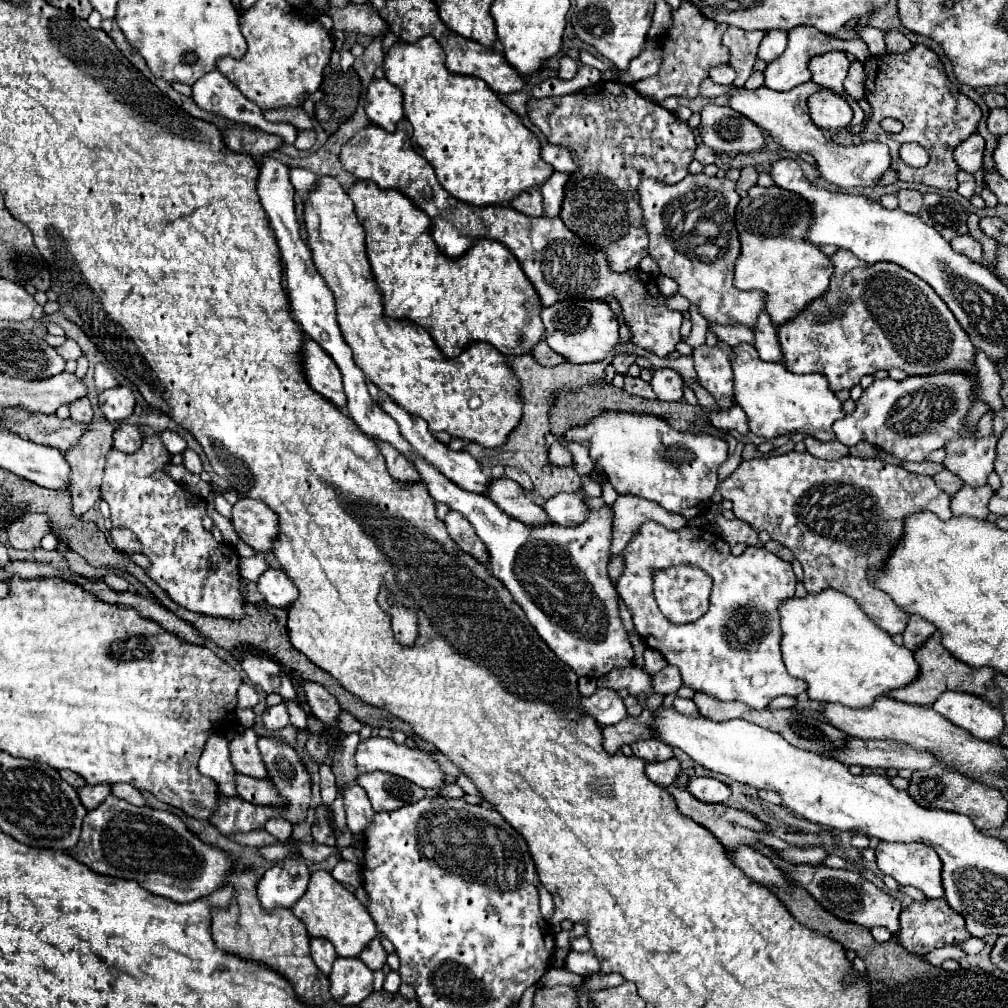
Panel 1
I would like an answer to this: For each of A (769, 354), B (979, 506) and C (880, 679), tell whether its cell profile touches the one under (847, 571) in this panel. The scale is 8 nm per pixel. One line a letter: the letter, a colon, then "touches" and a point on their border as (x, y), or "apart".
A: apart
B: touches (949, 507)
C: touches (857, 605)

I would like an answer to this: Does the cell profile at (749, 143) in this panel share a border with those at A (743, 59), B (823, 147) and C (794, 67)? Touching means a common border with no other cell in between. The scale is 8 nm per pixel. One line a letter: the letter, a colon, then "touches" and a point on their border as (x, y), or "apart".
A: apart
B: touches (745, 117)
C: apart

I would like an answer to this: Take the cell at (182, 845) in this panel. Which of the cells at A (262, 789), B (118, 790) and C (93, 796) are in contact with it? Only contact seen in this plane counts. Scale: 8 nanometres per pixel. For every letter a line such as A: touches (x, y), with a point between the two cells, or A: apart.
A: apart
B: touches (127, 801)
C: touches (99, 804)

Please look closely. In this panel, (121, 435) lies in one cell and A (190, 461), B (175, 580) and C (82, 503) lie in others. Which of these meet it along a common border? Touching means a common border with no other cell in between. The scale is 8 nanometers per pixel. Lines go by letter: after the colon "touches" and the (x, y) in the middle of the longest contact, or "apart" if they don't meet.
A: apart
B: touches (128, 453)
C: touches (112, 437)

